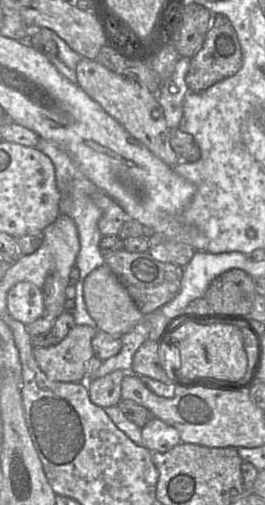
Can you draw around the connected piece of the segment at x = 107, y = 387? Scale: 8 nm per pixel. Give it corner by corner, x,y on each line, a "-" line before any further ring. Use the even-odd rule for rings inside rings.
116,370
101,378
87,382
89,399
102,408
117,406
121,398
121,383
126,372

